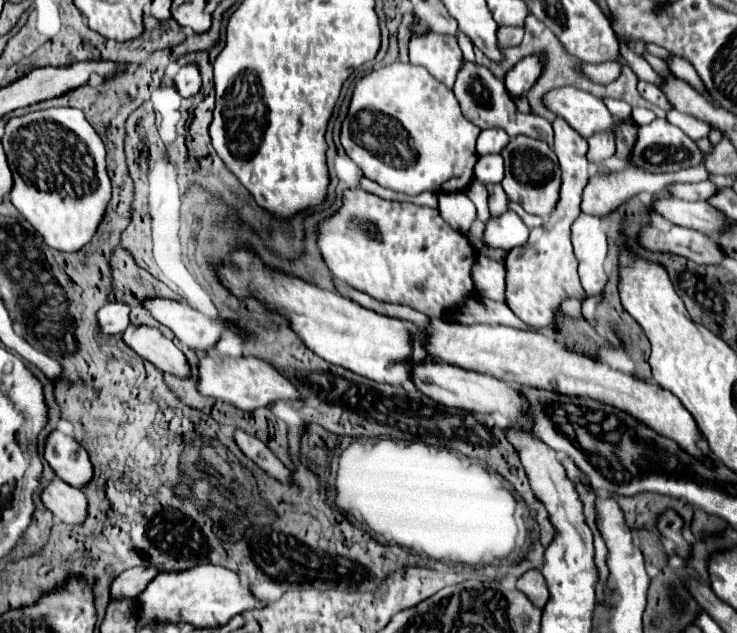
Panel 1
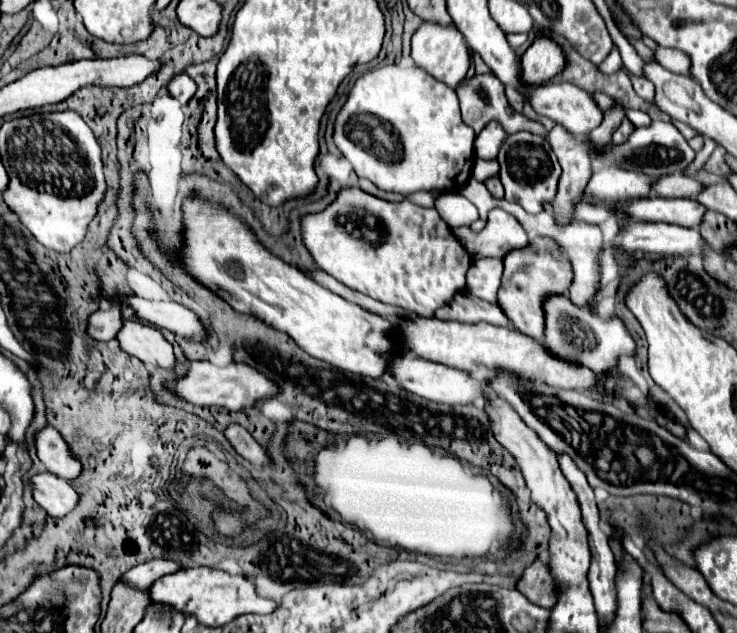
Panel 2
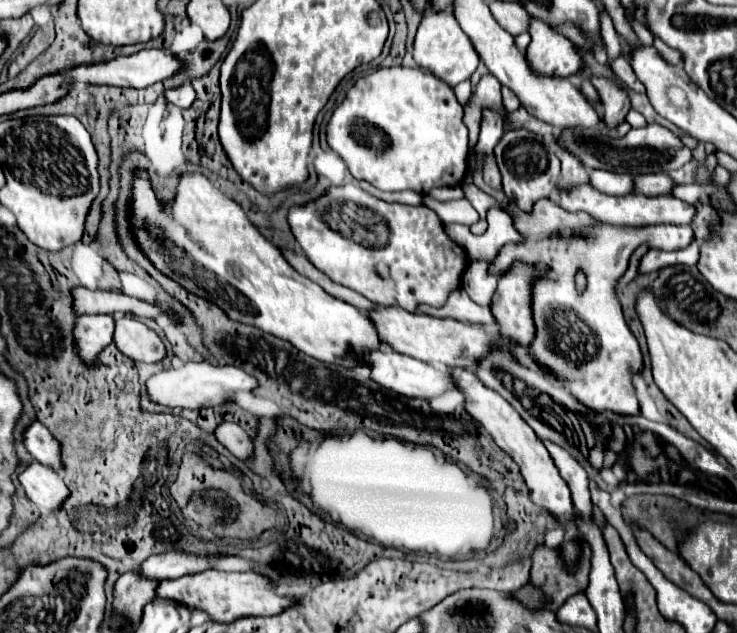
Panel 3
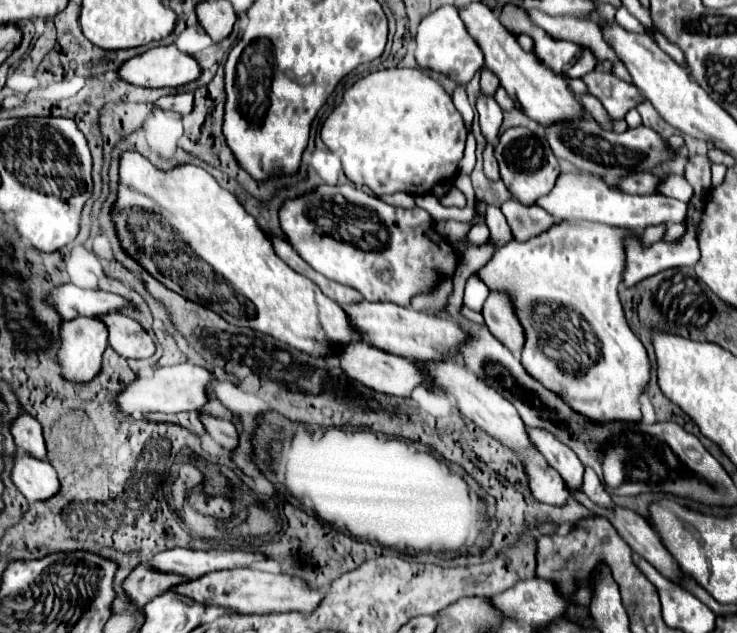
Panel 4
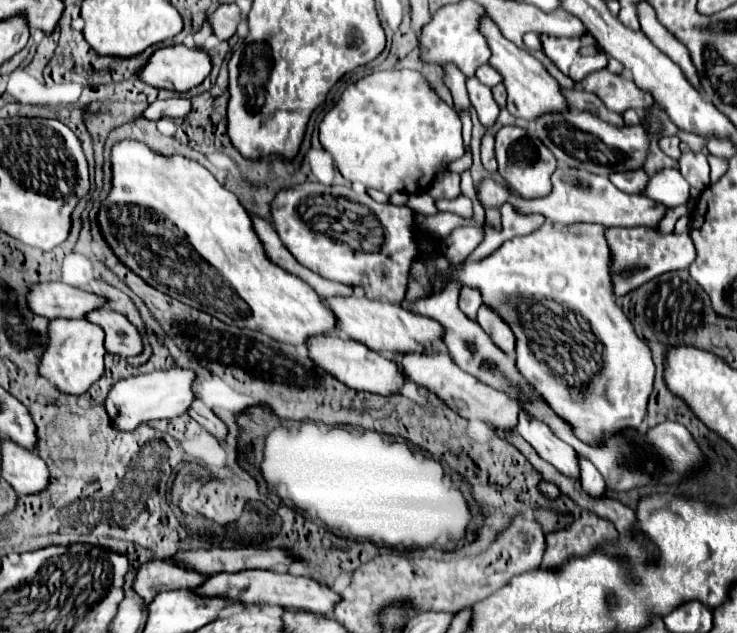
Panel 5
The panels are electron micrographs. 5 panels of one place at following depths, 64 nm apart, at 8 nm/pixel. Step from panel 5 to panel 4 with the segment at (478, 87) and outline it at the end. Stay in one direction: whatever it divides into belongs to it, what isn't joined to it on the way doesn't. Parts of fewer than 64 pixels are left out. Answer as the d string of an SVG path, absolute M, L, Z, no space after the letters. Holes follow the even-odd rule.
M480 92L476 98L476 110L480 114L482 134L486 136L486 140L492 140L492 144L496 144L498 134L500 134L500 124L502 124L500 106L496 104L496 100L492 96L486 96Z

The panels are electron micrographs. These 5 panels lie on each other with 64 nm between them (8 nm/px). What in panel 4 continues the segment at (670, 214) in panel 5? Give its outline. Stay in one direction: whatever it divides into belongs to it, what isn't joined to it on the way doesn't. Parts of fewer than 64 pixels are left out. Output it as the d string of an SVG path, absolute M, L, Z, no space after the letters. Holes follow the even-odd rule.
M666 225L651 226L646 228L642 234L642 243L644 246L648 246L654 242L657 242L663 238L667 230Z

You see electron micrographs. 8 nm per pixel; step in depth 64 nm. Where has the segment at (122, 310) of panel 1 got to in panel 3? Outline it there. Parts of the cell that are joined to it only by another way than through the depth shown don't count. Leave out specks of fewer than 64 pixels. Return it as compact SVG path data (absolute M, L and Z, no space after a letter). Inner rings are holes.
M78 316L74 322L74 348L84 368L92 368L96 356L112 342L112 316Z

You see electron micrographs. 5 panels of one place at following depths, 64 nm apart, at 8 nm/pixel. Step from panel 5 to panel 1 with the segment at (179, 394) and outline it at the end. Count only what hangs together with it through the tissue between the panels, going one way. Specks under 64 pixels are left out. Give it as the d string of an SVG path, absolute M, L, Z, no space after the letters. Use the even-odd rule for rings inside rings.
M210 356L200 358L196 388L204 398L222 400L246 412L274 404L276 400L298 400L296 388L292 388L290 380L280 376L276 368L270 368L270 364L264 364L264 360L256 358L228 358L222 362L214 362Z

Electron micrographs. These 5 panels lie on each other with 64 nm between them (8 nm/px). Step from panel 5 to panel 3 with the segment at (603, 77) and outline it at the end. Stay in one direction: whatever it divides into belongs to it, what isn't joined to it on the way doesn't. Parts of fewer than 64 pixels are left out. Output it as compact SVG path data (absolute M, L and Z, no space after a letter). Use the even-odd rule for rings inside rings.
M592 76L590 80L600 96L600 102L604 104L604 122L606 126L618 126L624 122L628 110L630 110L630 96L624 88L614 84L610 78L598 78Z

